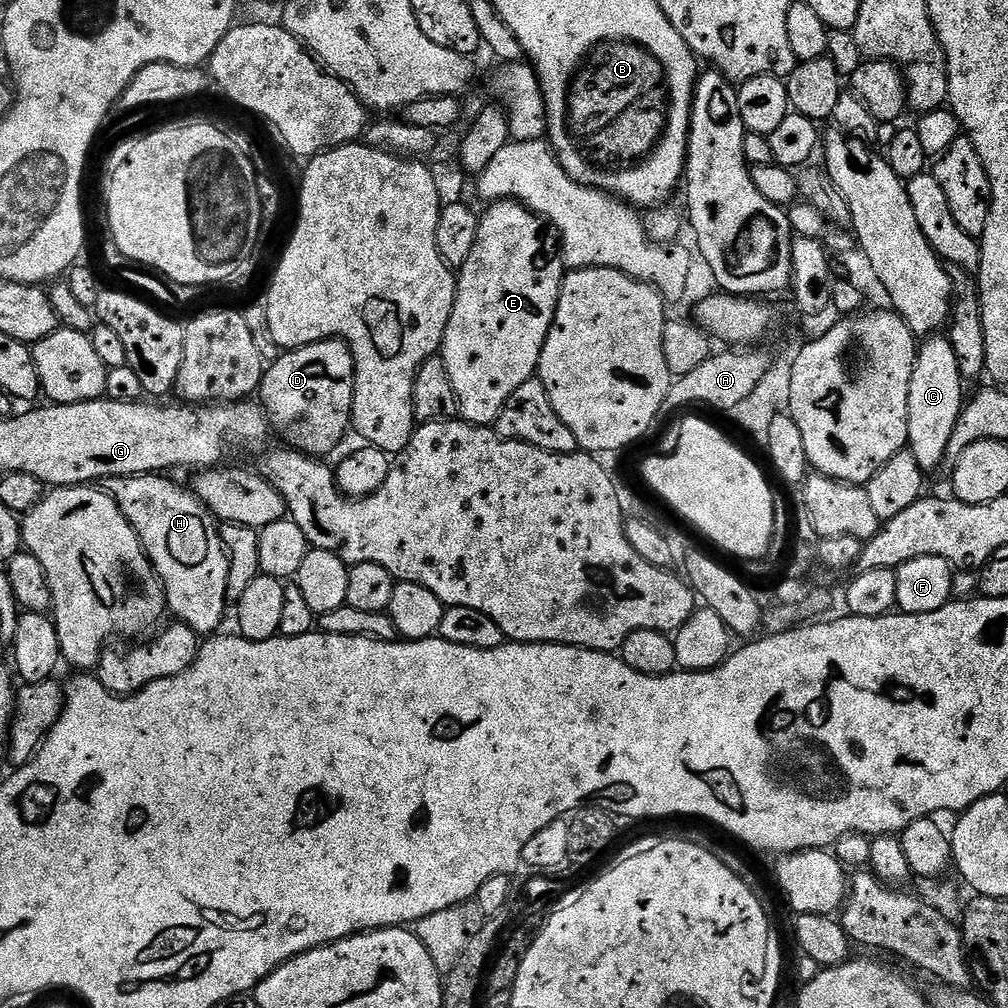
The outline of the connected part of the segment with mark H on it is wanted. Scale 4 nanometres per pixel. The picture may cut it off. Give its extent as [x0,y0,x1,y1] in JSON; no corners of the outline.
[102,474,230,634]

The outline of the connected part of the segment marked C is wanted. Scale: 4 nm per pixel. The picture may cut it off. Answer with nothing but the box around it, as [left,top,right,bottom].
[908,334,966,469]

